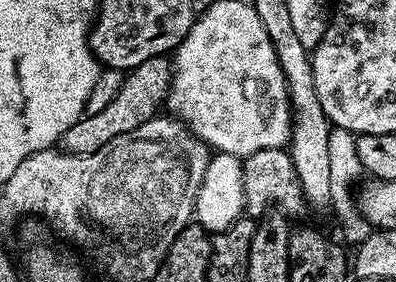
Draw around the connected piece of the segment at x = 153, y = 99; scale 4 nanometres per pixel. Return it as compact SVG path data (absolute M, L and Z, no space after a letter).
M164 56L145 60L145 64L137 64L126 71L121 90L117 92L113 100L101 112L93 115L84 114L65 132L61 139L61 146L69 154L92 154L109 140L117 140L117 136L125 136L125 132L133 132L133 128L141 128L149 119L156 117L164 109L167 101L167 93L171 87L171 72L173 62L170 57Z

